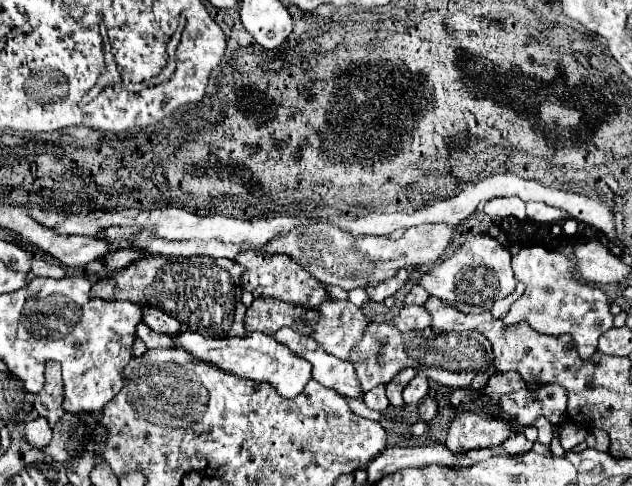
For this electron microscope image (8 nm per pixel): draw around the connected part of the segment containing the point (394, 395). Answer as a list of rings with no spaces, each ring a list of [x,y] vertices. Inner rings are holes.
[[[407,367],[407,369],[399,371],[399,373],[387,383],[387,397],[389,397],[391,405],[395,405],[395,407],[403,405],[403,397],[401,397],[401,393],[403,393],[403,389],[407,387],[407,383],[409,383],[415,375],[417,375],[417,371],[415,371],[413,367]]]

